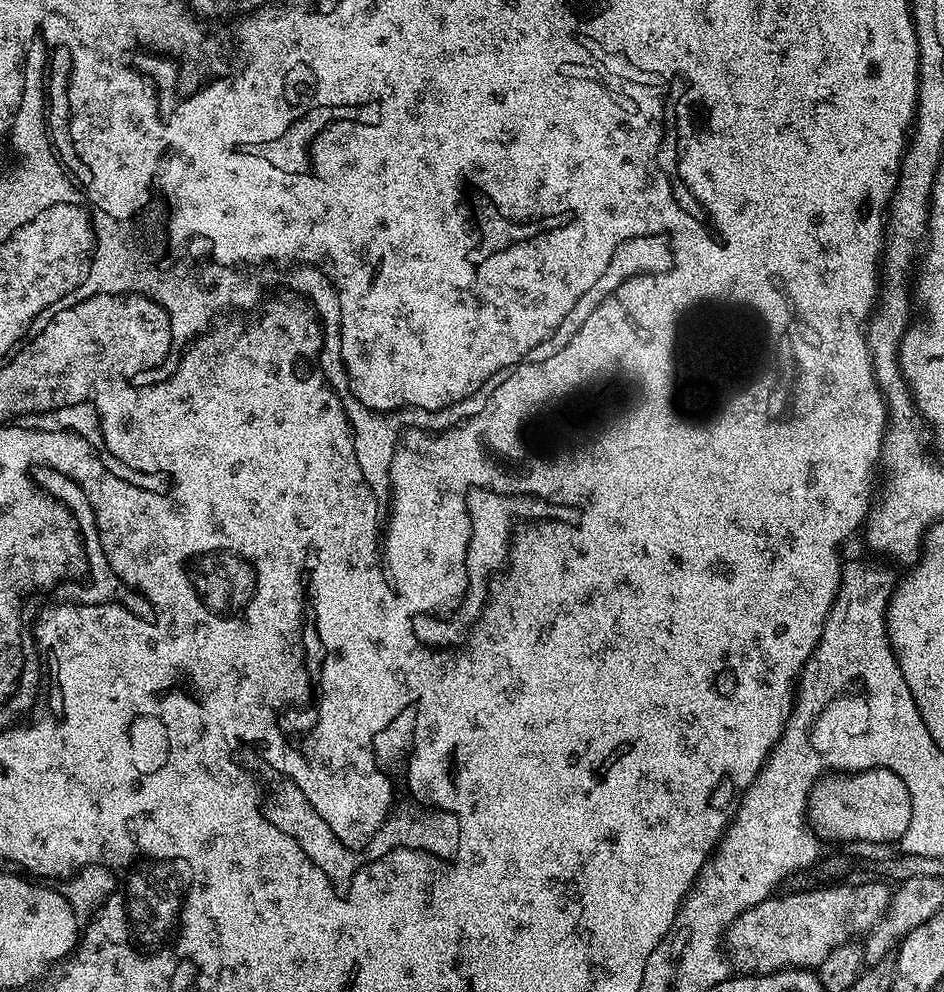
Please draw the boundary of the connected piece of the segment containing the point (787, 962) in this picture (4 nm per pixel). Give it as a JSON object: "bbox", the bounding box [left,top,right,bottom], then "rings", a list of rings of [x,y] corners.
{"bbox":[722,882,890,976],"rings":[[[840,882],[840,883],[837,883],[835,886],[828,886],[828,887],[832,887],[832,888],[820,888],[821,886],[813,886],[813,887],[811,887],[807,890],[803,890],[801,892],[789,891],[787,894],[785,894],[786,896],[780,896],[781,894],[773,894],[773,895],[769,896],[768,899],[763,900],[762,902],[758,902],[758,906],[754,906],[750,910],[746,910],[738,919],[736,919],[736,921],[734,921],[733,924],[731,924],[731,926],[729,926],[728,931],[724,933],[724,938],[722,941],[722,948],[723,948],[723,951],[726,953],[726,959],[727,959],[729,965],[731,965],[731,967],[733,969],[735,969],[735,971],[737,973],[739,973],[739,975],[742,975],[742,976],[769,976],[769,974],[772,972],[782,972],[782,971],[785,971],[788,969],[815,970],[815,969],[819,968],[820,963],[822,963],[824,961],[826,956],[828,954],[830,954],[830,952],[832,950],[834,950],[835,948],[845,947],[845,945],[847,945],[849,943],[849,941],[851,941],[851,940],[848,940],[851,938],[851,936],[860,936],[861,935],[860,937],[863,937],[865,934],[871,932],[872,927],[875,926],[876,923],[881,920],[881,918],[884,916],[884,911],[888,908],[888,901],[890,899],[890,888],[887,883],[884,883],[884,882],[859,882],[860,884],[848,884],[848,883],[849,882]]]}

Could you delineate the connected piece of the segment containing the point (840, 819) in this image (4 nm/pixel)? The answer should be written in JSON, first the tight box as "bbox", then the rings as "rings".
{"bbox":[806,768,912,842],"rings":[[[871,768],[865,772],[829,774],[817,780],[816,784],[812,787],[812,793],[808,795],[808,815],[806,820],[812,831],[815,832],[816,835],[820,837],[821,841],[824,842],[828,842],[828,840],[892,840],[892,842],[898,842],[906,834],[911,813],[912,803],[910,802],[910,794],[906,790],[906,782],[902,782],[897,775],[894,775],[885,768]]]}

